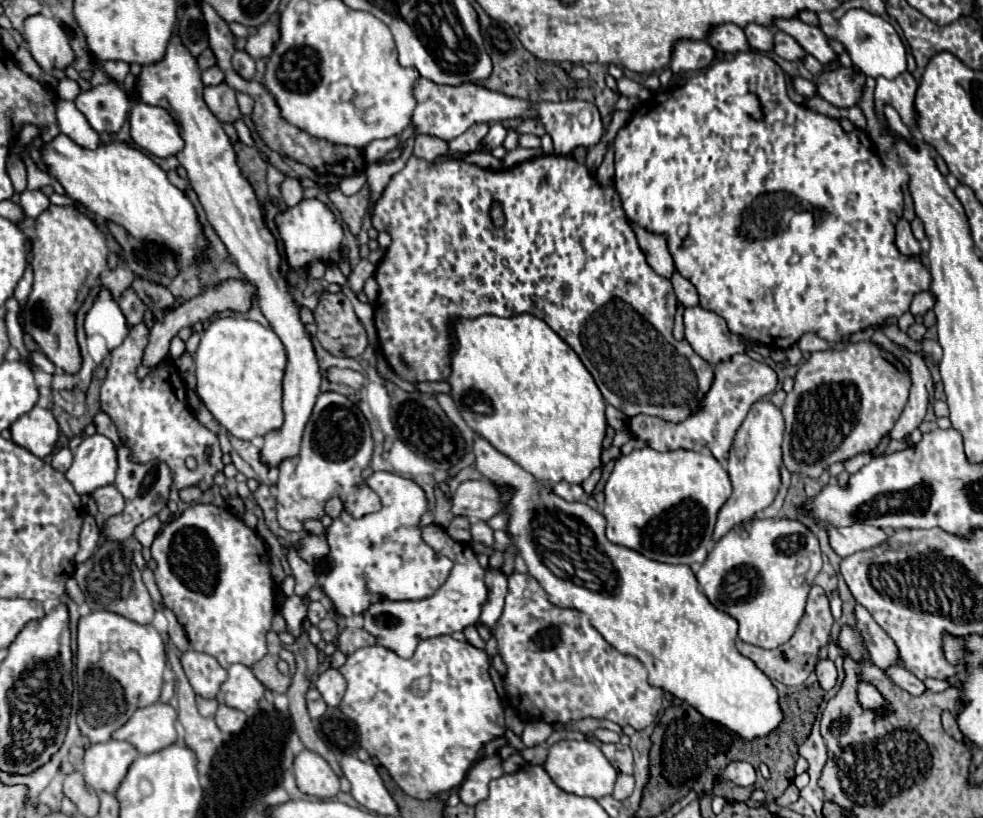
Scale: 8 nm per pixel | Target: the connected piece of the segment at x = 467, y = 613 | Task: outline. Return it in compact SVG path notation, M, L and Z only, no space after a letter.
M438 524L426 526L422 530L422 540L432 550L448 556L454 562L454 568L452 568L448 580L432 596L428 596L424 600L404 600L404 602L382 600L382 602L372 604L364 612L364 630L368 630L372 636L376 636L380 646L394 650L402 658L410 658L420 640L442 636L442 634L454 634L458 630L464 630L470 624L476 624L480 618L482 604L488 598L488 590L484 586L486 572L478 564L476 552L470 548L470 544L454 542L452 538L448 538L446 530Z

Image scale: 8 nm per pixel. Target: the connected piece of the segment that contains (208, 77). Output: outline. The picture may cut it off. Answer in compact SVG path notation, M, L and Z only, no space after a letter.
M212 66L212 68L208 68L208 70L204 70L202 72L202 82L206 84L206 86L216 86L216 84L222 84L224 82L224 72L218 68L218 66Z

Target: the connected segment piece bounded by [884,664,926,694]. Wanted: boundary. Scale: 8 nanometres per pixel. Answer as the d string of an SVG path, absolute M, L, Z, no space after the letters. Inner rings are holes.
M892 664L892 666L888 666L884 672L886 672L886 676L892 680L892 684L900 686L902 690L906 690L906 692L910 692L910 694L922 694L922 692L926 690L924 684L922 684L912 672L908 672L902 664Z

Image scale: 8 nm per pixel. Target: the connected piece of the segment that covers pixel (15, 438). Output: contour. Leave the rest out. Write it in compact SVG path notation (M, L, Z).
M34 406L10 426L12 442L26 448L38 458L46 458L58 440L58 424L50 410Z

